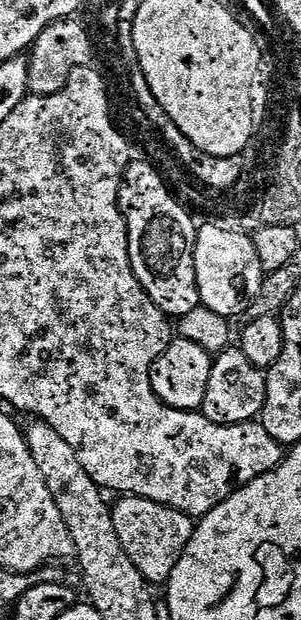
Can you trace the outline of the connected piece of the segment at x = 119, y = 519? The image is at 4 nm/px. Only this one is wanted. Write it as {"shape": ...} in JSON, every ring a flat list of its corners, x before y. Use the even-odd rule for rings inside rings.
{"shape":[[125,496,117,501,120,502,117,503,115,509,113,506,110,514,117,539,121,543,125,556,140,572,147,584,163,586,169,581,187,543,182,541,182,533,178,533,178,521,174,521,174,529,170,529,170,533,174,533,174,545,170,545,170,537,166,537,166,533,162,533,162,529,166,529,166,525,170,525,170,521,166,521,166,517,150,518,150,513,178,512,175,508,168,508,166,505,154,505,150,500,144,500,140,497]]}

